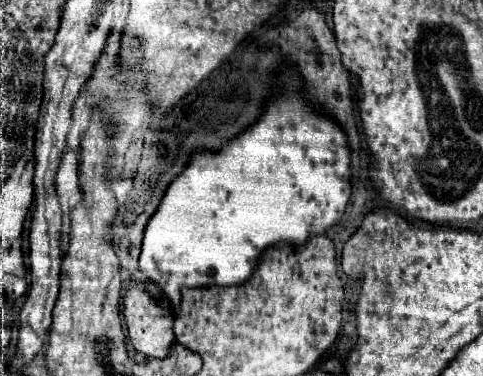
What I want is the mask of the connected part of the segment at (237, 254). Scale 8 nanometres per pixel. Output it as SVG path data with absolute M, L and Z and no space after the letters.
M297 73L281 75L285 97L267 103L261 119L221 151L195 151L185 171L167 187L161 205L149 219L139 267L179 307L181 287L239 285L257 267L259 255L277 243L305 243L311 233L323 233L345 213L351 195L349 147L343 129L325 115L319 115L301 95Z

